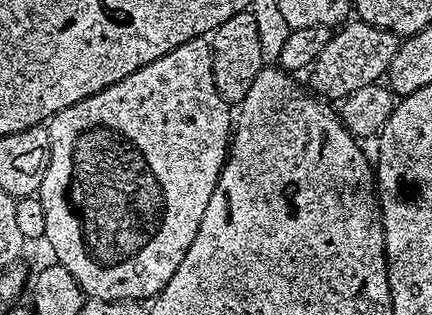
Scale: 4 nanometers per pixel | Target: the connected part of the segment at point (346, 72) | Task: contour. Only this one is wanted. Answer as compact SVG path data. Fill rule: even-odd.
M359 18L353 19L339 30L333 31L326 50L318 54L316 63L310 69L313 84L311 87L324 98L333 98L332 96L346 98L354 90L359 90L361 86L377 83L387 73L390 62L401 43L401 37L390 30L370 26Z

